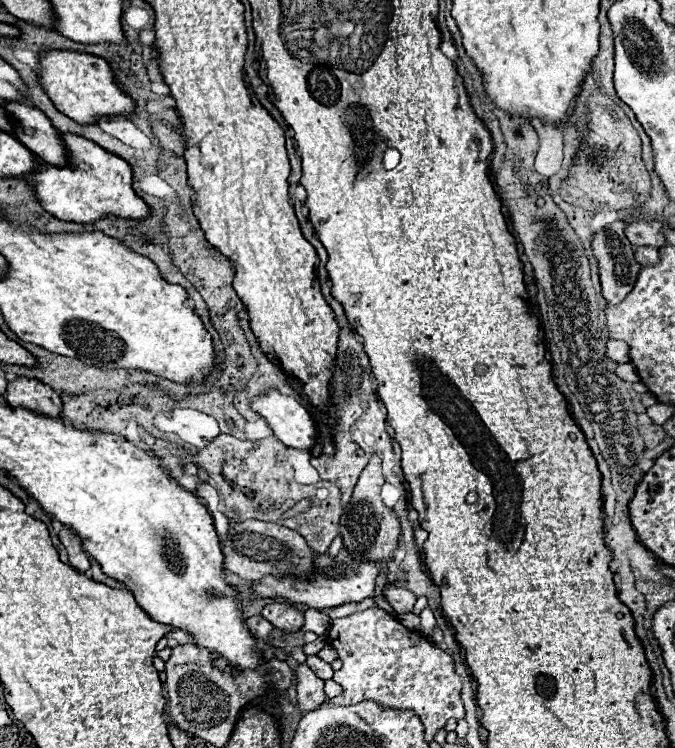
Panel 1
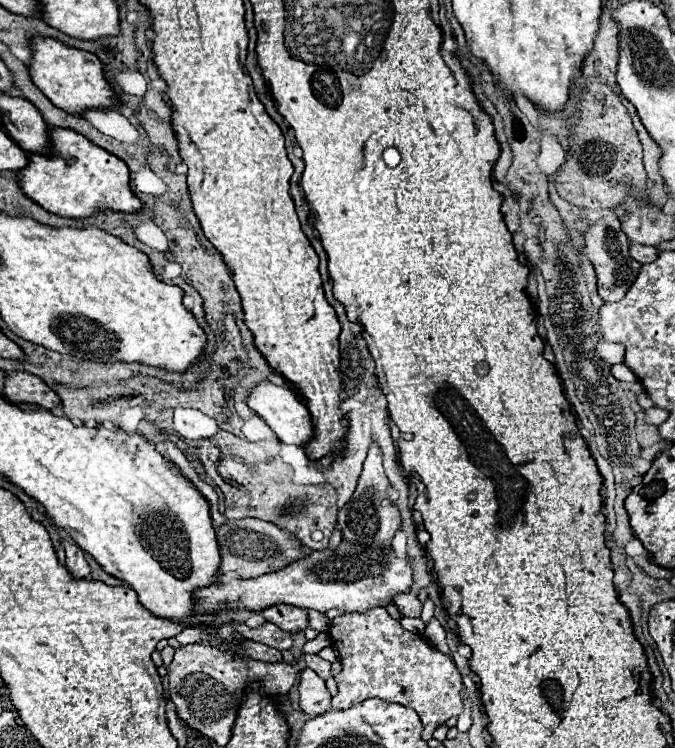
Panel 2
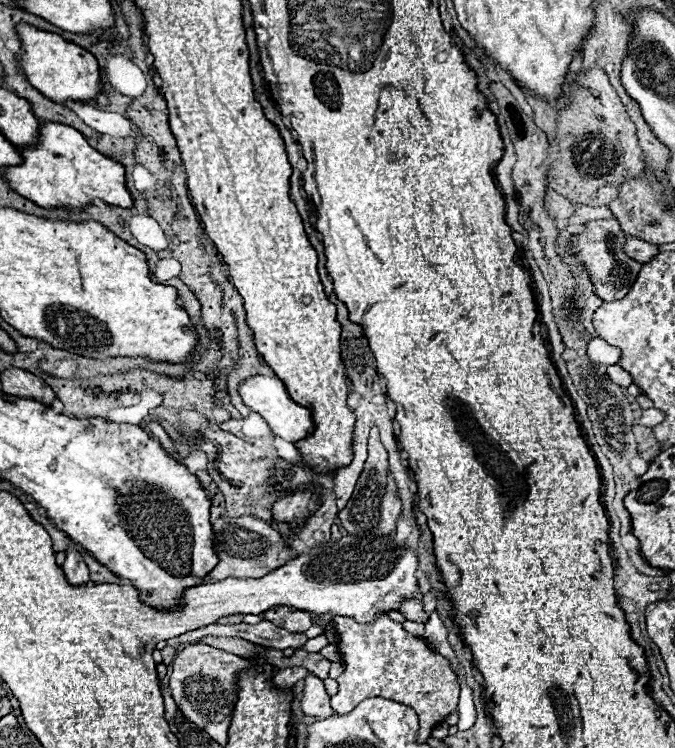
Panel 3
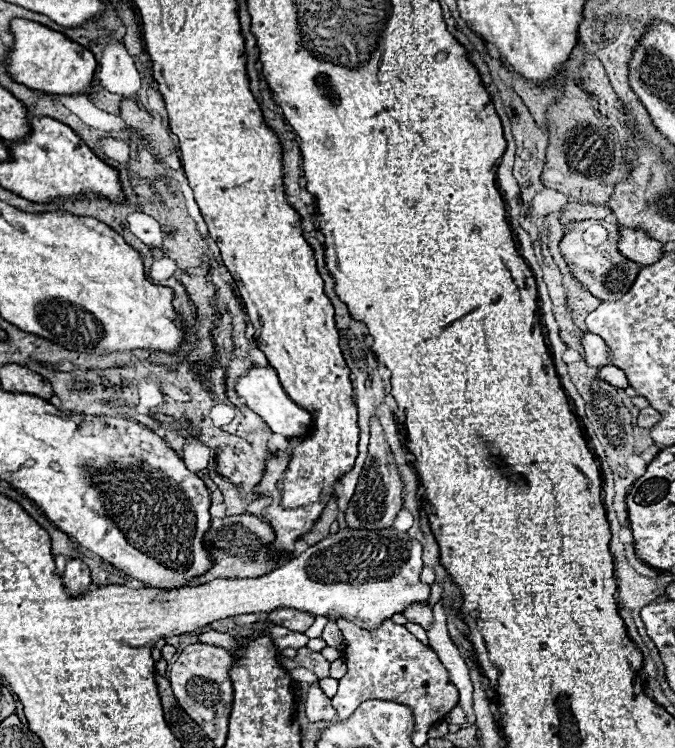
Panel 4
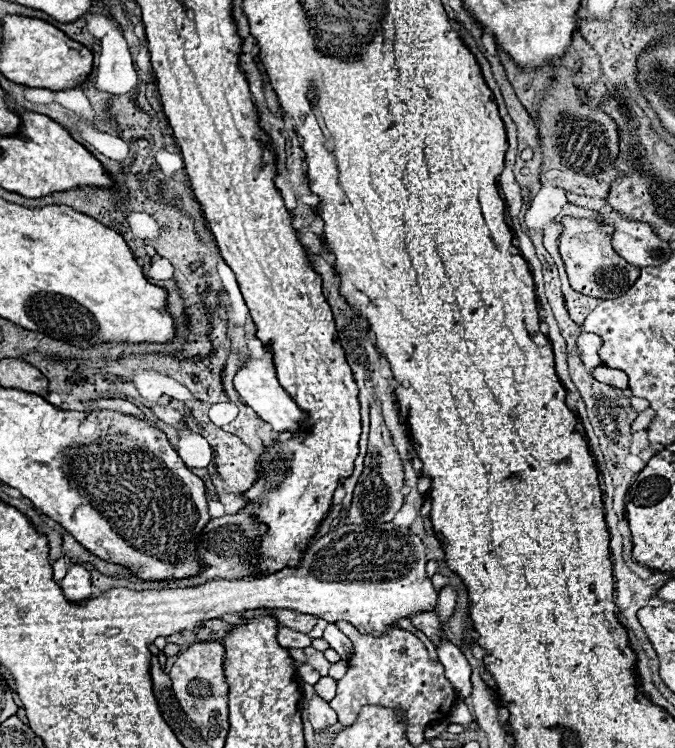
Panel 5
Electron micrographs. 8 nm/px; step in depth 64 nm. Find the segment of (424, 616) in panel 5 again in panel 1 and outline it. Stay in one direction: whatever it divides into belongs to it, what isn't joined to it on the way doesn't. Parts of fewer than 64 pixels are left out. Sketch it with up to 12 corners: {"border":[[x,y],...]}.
{"border":[[394,586],[384,590],[384,598],[398,614],[412,612],[416,596]]}

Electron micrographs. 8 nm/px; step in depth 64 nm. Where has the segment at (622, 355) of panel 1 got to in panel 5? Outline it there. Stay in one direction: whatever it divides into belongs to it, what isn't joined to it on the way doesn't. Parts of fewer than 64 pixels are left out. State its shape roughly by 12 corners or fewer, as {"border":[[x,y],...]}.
{"border":[[582,332],[576,344],[588,368],[602,366],[600,336]]}

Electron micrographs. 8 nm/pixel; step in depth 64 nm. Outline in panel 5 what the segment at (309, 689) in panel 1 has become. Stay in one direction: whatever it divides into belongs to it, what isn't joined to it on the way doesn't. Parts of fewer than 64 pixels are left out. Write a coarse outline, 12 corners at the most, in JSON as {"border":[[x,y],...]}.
{"border":[[318,694],[308,702],[314,730],[336,724],[336,712]]}

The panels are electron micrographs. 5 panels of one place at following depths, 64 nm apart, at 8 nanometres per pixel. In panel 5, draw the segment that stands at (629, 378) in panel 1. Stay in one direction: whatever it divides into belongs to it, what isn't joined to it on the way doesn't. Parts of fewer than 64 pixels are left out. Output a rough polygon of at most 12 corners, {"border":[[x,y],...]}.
{"border":[[608,366],[594,368],[594,378],[620,390],[628,388],[628,376]]}

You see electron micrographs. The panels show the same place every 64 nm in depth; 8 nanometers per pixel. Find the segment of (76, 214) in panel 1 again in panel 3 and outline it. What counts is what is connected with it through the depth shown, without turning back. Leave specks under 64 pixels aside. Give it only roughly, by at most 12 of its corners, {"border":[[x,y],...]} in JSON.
{"border":[[40,124],[24,162],[4,168],[20,196],[84,210],[132,208],[124,166],[74,128]]}

